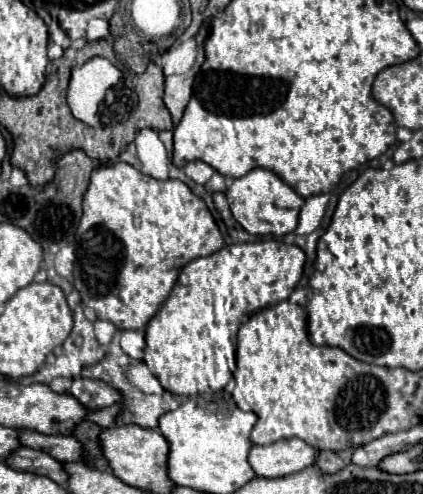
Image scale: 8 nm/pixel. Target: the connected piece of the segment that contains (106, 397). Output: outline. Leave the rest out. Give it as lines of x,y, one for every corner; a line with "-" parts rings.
86,377
76,379
68,389
68,393
78,397
80,403
84,403
90,409
104,409
120,401
120,393
116,393
112,385
104,385
104,381
92,381

